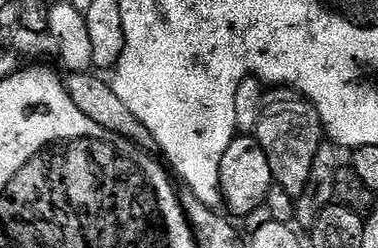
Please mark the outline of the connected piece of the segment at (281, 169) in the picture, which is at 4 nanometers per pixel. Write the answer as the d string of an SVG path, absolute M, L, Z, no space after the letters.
M285 86L271 87L262 97L262 106L265 114L254 128L253 135L268 158L274 183L296 198L304 190L304 186L308 186L312 162L316 162L318 148L324 142L320 114L305 96Z

